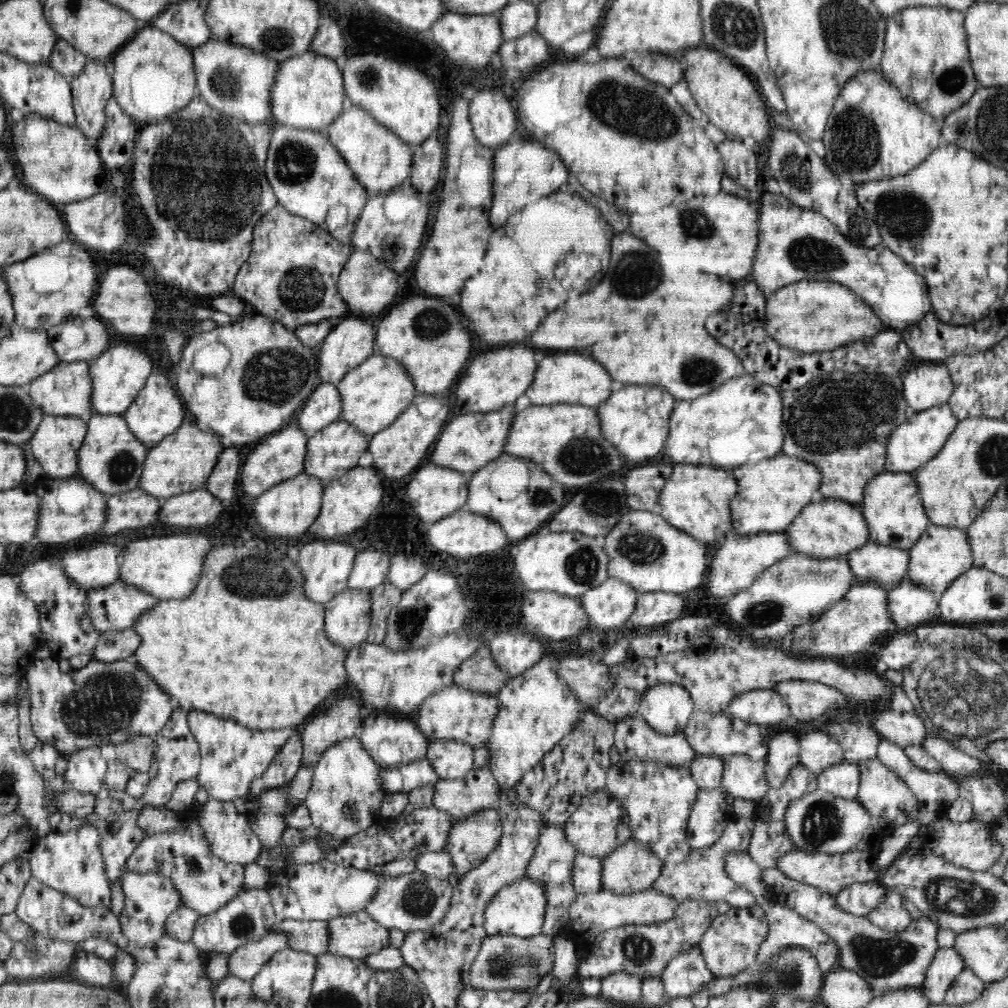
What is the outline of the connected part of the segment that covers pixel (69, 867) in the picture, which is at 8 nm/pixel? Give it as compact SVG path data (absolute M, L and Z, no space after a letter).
M90 824L81 825L67 833L50 833L39 840L32 853L31 876L55 888L62 894L71 896L86 908L103 906L110 908L111 886L105 876L105 865L99 844L97 828Z

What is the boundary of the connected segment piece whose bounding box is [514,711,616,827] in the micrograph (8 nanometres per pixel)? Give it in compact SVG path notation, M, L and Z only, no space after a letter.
M586 712L575 730L562 740L544 758L525 772L514 787L518 801L538 811L543 826L562 827L583 802L583 798L606 789L607 772L611 767L608 752L615 746L616 722Z

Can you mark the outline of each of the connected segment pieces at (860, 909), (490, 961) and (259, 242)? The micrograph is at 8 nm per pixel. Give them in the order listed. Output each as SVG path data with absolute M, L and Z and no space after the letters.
M878 882L855 883L842 888L834 895L834 901L844 912L857 917L868 917L872 910L878 908L880 900L889 890Z
M538 934L532 938L516 935L487 935L483 938L477 957L472 961L469 984L474 989L518 989L518 991L540 990L540 982L552 977L554 964L554 935Z
M280 204L272 207L256 223L252 237L252 252L238 270L232 286L233 294L240 297L249 310L276 319L292 330L324 319L352 316L337 287L338 276L353 251L351 245L341 244L328 231L301 216L290 214Z

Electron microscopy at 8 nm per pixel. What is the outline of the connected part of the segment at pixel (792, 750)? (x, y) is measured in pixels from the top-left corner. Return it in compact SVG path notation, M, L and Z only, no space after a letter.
M790 732L776 734L768 740L766 755L766 781L768 788L780 788L792 766L798 765L800 750L796 738Z

